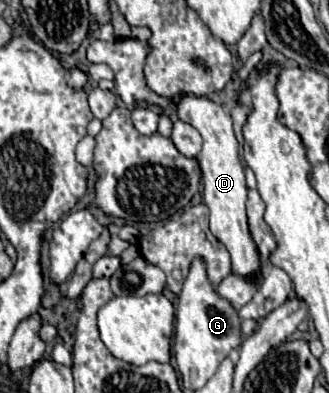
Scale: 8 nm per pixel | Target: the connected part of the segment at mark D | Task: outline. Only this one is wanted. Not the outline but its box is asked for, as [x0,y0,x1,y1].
[177,96,261,278]

